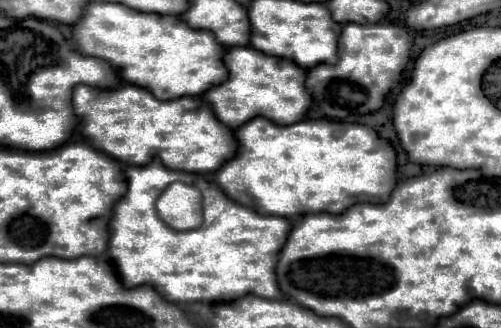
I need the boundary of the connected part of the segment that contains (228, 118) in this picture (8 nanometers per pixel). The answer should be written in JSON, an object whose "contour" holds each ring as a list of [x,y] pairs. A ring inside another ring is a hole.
{"contour":[[[240,46],[232,48],[226,58],[228,66],[228,80],[220,86],[214,86],[204,94],[204,98],[212,104],[214,114],[230,128],[240,128],[244,122],[252,120],[254,116],[268,118],[270,122],[288,126],[294,122],[300,122],[308,116],[308,110],[312,106],[312,96],[308,94],[304,86],[304,74],[306,70],[296,66],[296,62],[276,56],[266,56],[252,46]]]}

